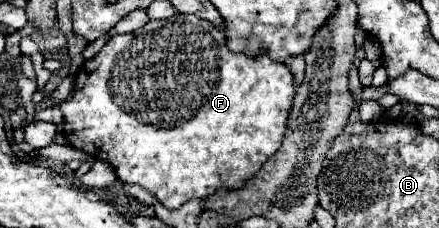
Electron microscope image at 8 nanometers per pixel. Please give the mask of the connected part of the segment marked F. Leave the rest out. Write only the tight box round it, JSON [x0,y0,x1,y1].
[59,16,295,210]

